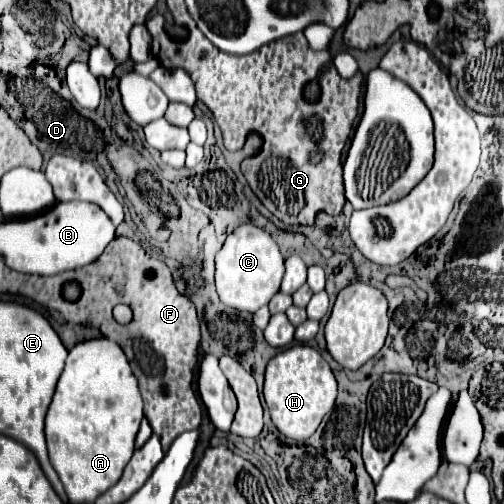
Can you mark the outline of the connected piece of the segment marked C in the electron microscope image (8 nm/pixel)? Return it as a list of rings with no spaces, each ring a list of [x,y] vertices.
[[[246,223],[238,225],[224,241],[216,255],[216,291],[220,301],[238,311],[256,313],[280,289],[284,275],[284,259],[276,241],[264,229]]]

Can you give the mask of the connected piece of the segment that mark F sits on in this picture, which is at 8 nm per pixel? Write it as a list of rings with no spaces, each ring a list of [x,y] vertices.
[[[150,275],[142,279],[142,291],[138,291],[130,303],[134,303],[134,307],[130,307],[134,313],[132,321],[128,325],[110,321],[110,325],[104,325],[102,333],[114,339],[126,353],[144,397],[144,415],[166,451],[176,435],[198,429],[202,419],[202,407],[192,389],[194,365],[198,361],[200,323],[194,305],[186,297],[178,291],[162,291],[162,279],[150,283]]]

